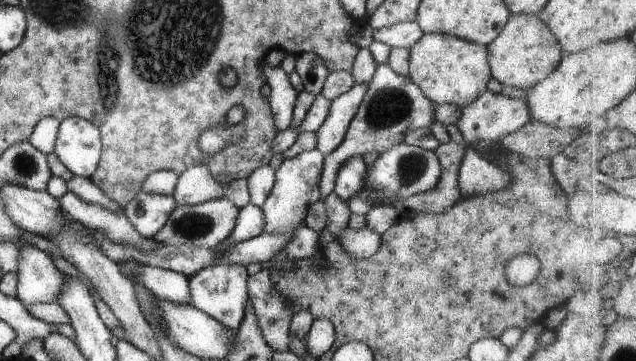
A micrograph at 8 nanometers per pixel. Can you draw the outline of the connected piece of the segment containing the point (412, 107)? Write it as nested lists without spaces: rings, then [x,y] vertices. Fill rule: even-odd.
[[[387,63],[376,65],[373,76],[367,83],[367,90],[363,94],[361,104],[347,125],[343,140],[335,150],[323,157],[318,180],[321,198],[333,190],[335,174],[347,158],[353,155],[361,156],[367,151],[381,154],[392,146],[403,143],[407,130],[415,130],[423,125],[431,124],[435,121],[434,114],[434,103],[423,96],[419,86],[413,84],[407,76],[395,74]]]

